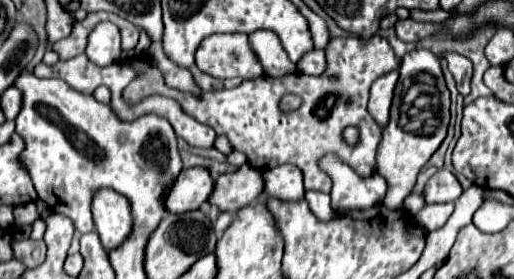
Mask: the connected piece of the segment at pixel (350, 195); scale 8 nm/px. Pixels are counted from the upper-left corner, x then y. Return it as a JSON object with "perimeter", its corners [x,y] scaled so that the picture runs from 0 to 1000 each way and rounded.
{"perimeter":[[[636,552],[623,573],[623,602],[646,638],[646,746],[650,753],[712,753],[743,724],[751,688],[751,645],[739,624],[700,638],[681,595],[665,588],[652,552]]]}

